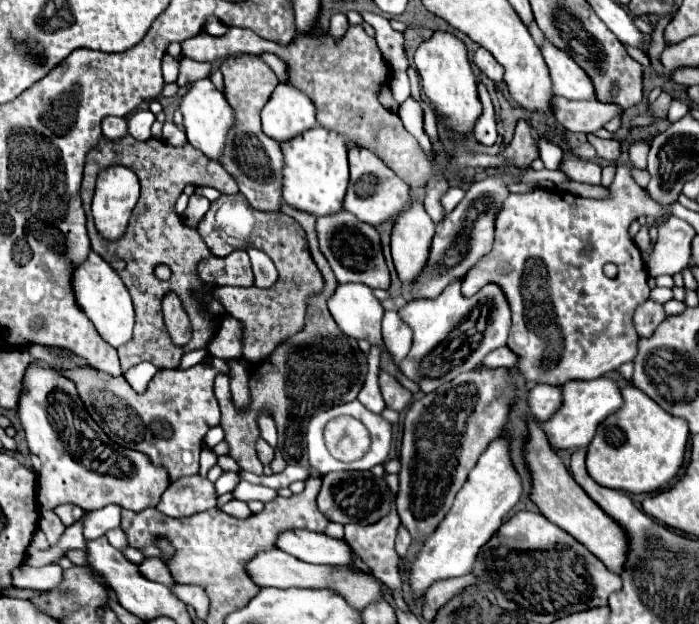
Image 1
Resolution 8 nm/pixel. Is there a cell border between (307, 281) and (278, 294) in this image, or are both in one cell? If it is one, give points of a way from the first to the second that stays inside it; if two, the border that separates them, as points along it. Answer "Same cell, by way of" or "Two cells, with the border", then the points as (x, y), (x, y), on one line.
Same cell, by way of (296, 298)

